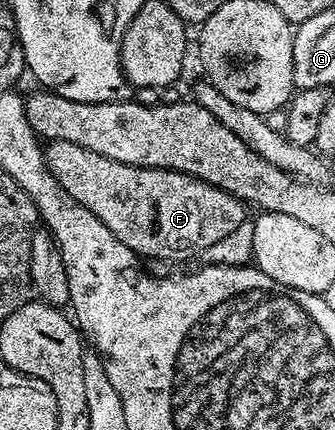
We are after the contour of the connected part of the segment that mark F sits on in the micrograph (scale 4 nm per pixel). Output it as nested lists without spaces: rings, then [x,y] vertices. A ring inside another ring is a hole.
[[[64,140],[49,142],[43,153],[46,166],[52,171],[57,182],[64,187],[64,191],[68,191],[72,199],[76,199],[81,206],[92,211],[125,246],[144,259],[150,257],[149,260],[152,261],[173,263],[192,257],[197,258],[204,249],[221,241],[248,219],[245,202],[222,188],[194,176],[188,176],[184,172],[162,168],[140,168],[132,164],[119,163],[97,154],[96,151]]]

